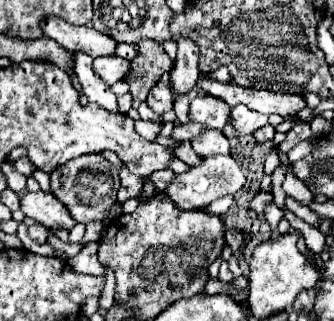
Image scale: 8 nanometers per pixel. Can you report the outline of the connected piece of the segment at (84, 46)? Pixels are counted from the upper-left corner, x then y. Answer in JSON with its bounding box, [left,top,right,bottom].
[44,18,118,56]

